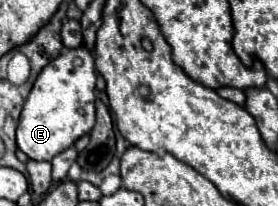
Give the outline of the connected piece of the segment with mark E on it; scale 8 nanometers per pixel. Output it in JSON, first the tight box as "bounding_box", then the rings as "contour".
{"bounding_box":[17,46,95,160],"contour":[[[79,46],[75,50],[63,50],[53,62],[49,62],[41,74],[37,76],[31,94],[25,100],[19,126],[17,126],[17,146],[31,160],[53,160],[53,156],[61,154],[69,146],[73,146],[83,134],[87,134],[95,124],[95,62],[93,54]]]}

